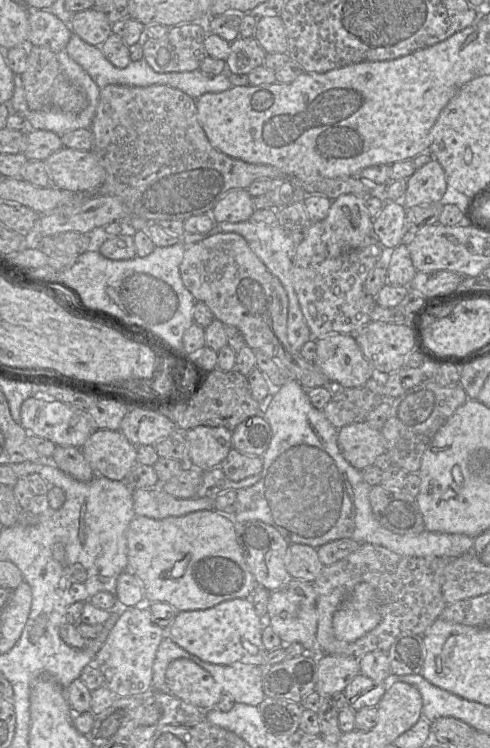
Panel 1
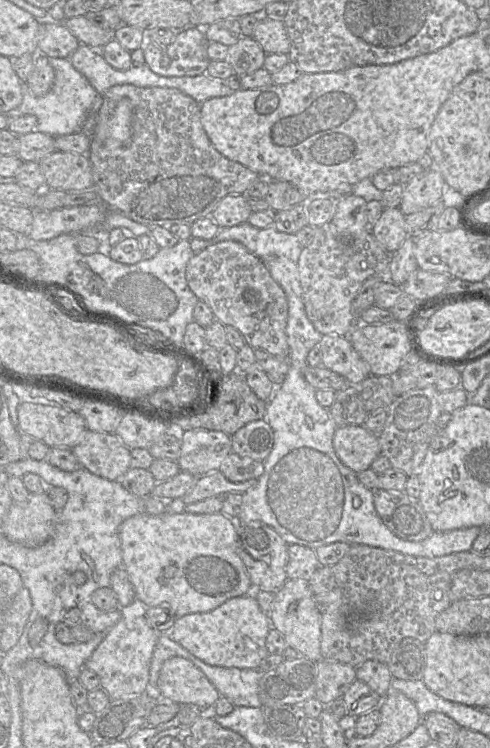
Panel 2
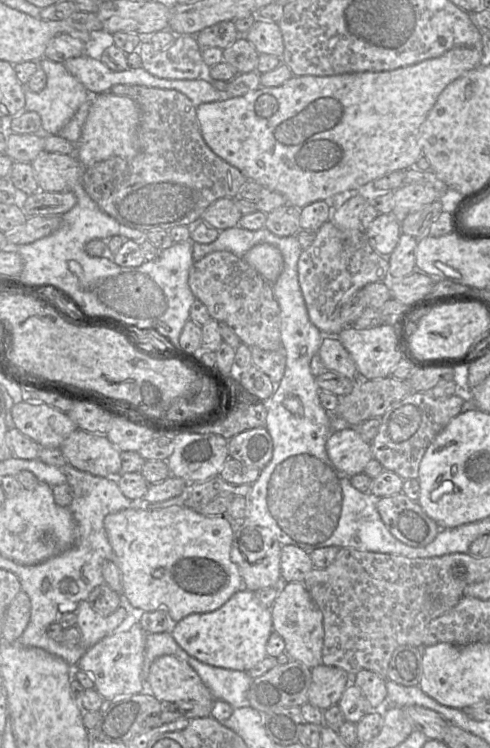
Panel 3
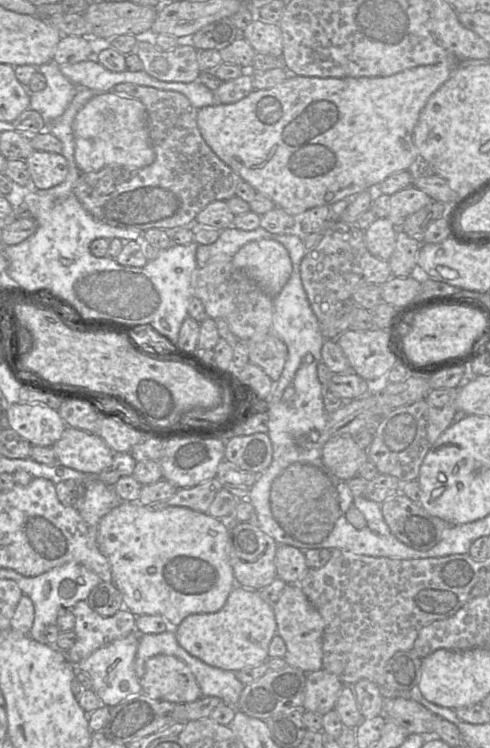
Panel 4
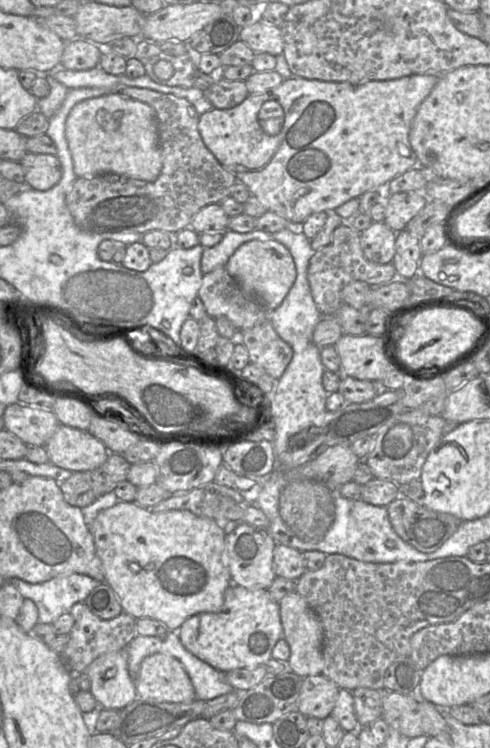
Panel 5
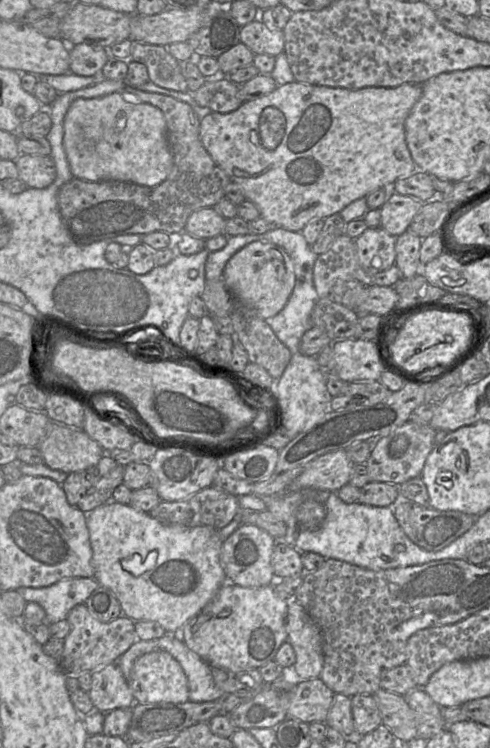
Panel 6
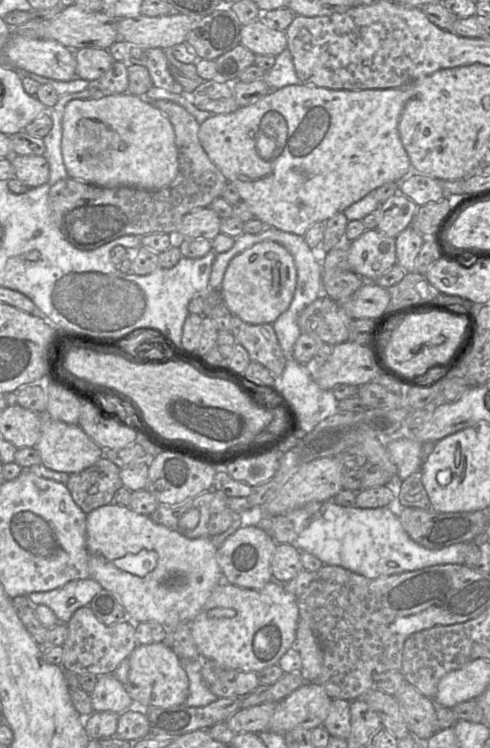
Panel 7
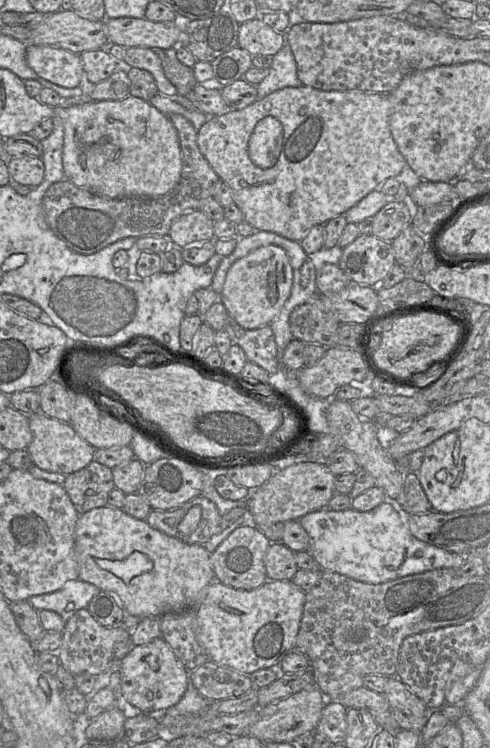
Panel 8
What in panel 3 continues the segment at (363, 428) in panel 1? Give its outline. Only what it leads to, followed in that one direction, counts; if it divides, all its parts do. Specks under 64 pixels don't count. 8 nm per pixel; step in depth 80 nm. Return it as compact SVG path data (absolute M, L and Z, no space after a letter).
M353 427L333 431L326 442L326 451L334 465L350 477L364 472L373 458L370 443Z

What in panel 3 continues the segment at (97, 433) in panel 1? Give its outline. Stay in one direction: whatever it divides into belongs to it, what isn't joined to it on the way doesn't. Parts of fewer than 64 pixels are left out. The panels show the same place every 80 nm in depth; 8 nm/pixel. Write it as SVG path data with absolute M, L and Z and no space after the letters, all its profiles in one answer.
M76 429L59 447L67 464L94 476L114 477L121 469L121 451L103 434Z

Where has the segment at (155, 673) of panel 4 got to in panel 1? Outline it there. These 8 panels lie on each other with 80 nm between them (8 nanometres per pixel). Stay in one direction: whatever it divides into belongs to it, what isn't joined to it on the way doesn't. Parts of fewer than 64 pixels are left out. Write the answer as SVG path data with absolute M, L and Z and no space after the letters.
M186 658L174 660L166 671L168 693L203 711L216 707L223 690L212 675Z

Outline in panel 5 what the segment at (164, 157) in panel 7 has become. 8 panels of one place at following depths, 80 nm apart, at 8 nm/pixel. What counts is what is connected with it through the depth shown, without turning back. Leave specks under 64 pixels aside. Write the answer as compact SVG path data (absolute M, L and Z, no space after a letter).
M118 93L83 100L71 109L65 136L74 172L79 178L115 173L152 182L161 173L163 164L157 115L142 101Z

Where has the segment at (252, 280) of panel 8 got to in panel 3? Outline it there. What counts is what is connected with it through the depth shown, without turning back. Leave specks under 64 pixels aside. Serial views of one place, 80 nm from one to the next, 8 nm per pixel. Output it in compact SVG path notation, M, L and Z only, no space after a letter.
M266 243L252 247L244 254L243 259L270 284L277 280L284 268L281 251Z

